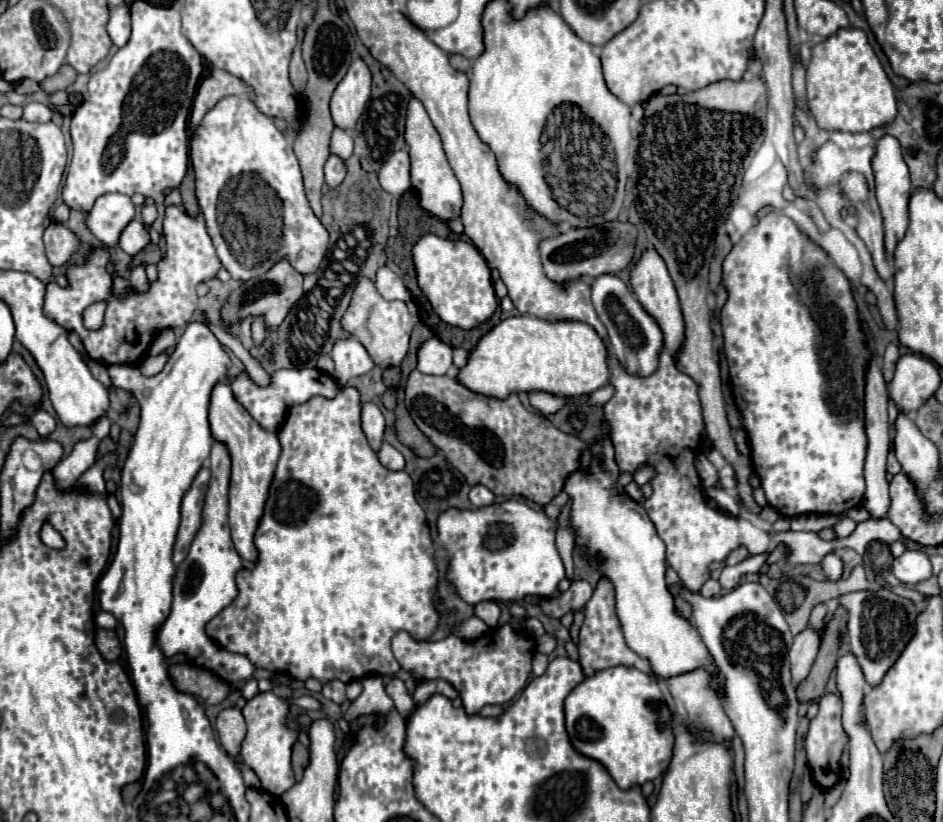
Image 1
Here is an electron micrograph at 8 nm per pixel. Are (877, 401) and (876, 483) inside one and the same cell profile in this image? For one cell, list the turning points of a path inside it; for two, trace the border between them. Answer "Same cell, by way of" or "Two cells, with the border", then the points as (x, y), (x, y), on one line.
Same cell, by way of (878, 442)

